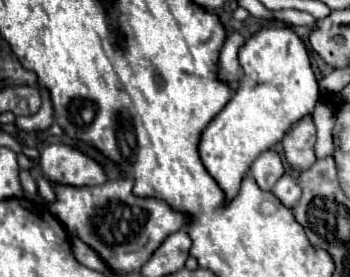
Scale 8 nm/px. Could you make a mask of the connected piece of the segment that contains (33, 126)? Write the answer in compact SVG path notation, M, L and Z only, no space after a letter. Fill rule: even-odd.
M40 89L42 93L42 107L36 115L30 117L18 117L16 127L22 131L46 131L54 123L54 107L50 101L48 89Z

